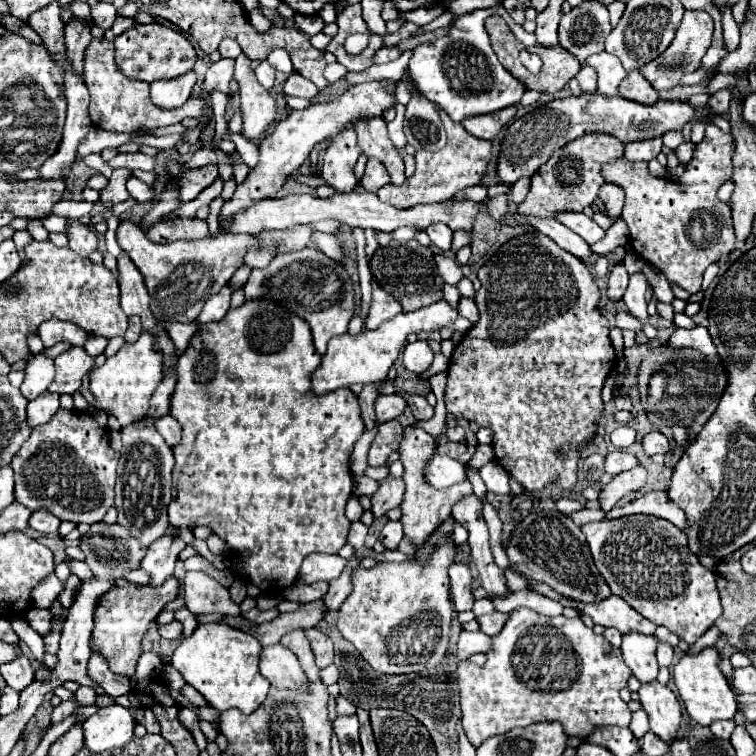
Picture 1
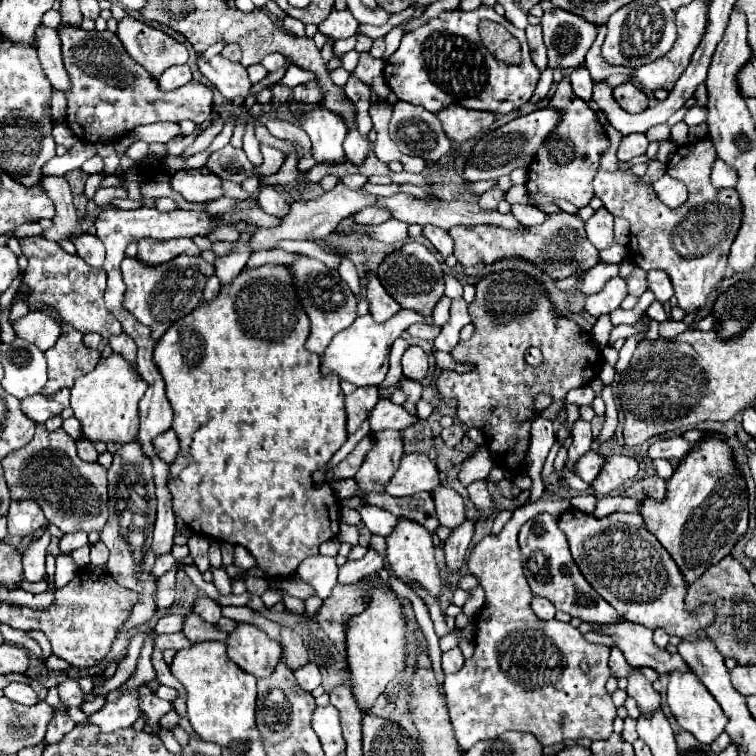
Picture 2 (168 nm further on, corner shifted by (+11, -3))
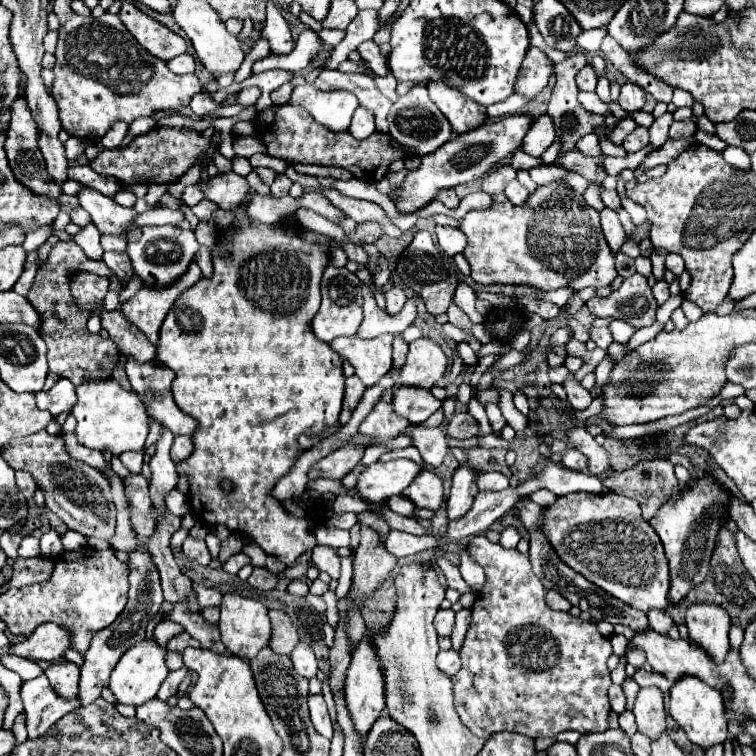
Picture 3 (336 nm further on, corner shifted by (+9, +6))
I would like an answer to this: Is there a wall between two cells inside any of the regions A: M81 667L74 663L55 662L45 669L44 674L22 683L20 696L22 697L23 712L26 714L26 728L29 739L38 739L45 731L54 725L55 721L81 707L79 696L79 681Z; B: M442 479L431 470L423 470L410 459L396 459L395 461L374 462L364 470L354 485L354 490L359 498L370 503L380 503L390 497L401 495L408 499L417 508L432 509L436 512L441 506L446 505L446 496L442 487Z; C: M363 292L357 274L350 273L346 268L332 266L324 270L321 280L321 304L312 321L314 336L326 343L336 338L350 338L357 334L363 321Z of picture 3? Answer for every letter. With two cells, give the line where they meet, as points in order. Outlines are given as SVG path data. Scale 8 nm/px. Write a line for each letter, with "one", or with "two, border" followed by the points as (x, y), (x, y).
A: two, border (44, 673), (49, 684), (61, 696), (78, 696)
B: two, border (422, 469), (400, 492), (401, 494)
C: one

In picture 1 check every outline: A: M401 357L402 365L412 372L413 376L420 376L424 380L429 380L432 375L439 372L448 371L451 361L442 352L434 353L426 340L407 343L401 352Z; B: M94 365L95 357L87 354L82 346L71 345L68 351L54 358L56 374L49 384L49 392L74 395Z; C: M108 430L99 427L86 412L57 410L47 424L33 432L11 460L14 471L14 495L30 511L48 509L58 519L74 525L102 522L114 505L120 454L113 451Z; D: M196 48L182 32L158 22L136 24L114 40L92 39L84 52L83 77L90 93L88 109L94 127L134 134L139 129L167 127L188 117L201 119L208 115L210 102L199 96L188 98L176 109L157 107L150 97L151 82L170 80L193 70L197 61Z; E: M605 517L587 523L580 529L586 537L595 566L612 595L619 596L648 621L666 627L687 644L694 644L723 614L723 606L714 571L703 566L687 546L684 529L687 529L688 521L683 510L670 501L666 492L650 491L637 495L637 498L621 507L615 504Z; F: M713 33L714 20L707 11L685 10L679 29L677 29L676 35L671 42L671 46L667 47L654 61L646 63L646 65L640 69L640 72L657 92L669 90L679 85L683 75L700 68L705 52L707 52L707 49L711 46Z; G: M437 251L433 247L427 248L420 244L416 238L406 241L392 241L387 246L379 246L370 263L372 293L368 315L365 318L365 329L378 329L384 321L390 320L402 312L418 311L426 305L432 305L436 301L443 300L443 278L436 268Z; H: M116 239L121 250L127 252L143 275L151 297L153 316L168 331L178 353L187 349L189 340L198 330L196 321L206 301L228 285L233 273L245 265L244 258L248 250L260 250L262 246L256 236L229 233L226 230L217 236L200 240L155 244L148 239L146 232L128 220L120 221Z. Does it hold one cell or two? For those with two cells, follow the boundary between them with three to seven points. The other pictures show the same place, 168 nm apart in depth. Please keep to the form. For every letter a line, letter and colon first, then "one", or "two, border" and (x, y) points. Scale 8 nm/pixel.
A: two, border (434, 353), (430, 365), (419, 375)
B: one
C: one
D: two, border (114, 40), (114, 62), (119, 70), (124, 75), (150, 83)
E: two, border (606, 518), (643, 513), (666, 519), (683, 530)
F: one
G: two, border (372, 276), (398, 302), (403, 311)
H: two, border (160, 322), (178, 322), (195, 322)

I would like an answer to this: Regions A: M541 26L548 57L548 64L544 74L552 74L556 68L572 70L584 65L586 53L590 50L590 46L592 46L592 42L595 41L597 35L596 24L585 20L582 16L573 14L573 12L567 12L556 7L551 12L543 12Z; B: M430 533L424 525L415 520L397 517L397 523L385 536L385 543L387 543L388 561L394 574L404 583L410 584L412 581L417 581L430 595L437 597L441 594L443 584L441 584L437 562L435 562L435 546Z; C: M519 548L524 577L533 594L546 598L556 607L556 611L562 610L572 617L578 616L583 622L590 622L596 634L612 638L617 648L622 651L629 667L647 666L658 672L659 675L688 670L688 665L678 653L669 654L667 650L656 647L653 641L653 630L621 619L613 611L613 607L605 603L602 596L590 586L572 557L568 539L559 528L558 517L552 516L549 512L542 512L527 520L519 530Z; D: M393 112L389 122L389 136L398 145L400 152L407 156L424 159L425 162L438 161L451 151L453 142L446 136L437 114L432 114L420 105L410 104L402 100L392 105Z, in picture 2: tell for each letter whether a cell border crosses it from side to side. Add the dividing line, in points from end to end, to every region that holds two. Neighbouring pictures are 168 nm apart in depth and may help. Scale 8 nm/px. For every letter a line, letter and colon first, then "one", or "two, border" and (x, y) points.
A: one
B: one
C: two, border (620, 619), (615, 622), (591, 623)
D: one

